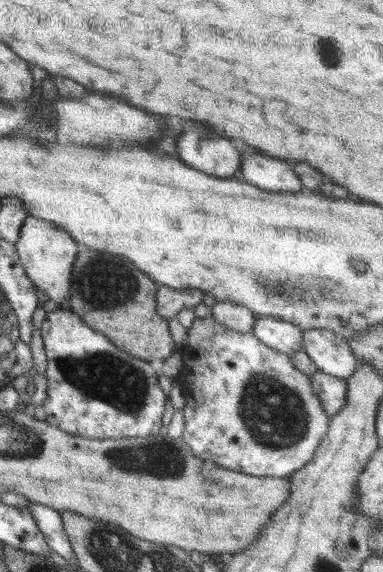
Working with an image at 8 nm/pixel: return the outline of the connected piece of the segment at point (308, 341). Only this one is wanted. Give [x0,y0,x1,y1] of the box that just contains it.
[302,330,359,381]

